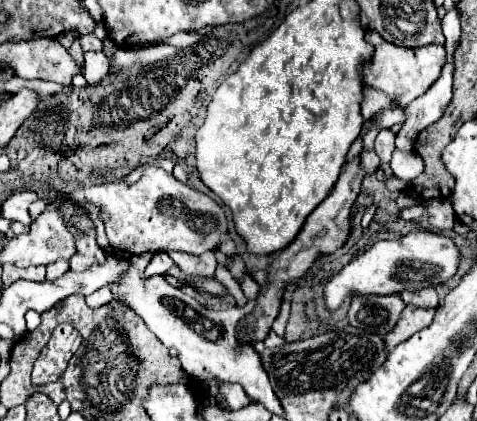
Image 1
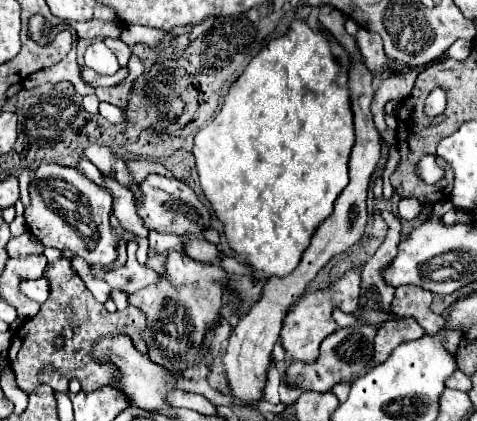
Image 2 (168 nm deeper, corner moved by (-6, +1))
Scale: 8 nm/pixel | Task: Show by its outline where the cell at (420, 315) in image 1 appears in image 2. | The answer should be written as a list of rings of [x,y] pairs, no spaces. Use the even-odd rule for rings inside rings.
[[[412,317],[386,321],[374,337],[374,355],[372,355],[370,367],[386,361],[386,357],[392,353],[392,349],[396,349],[396,345],[420,339],[422,335],[424,335],[424,329],[420,329],[420,325]]]

